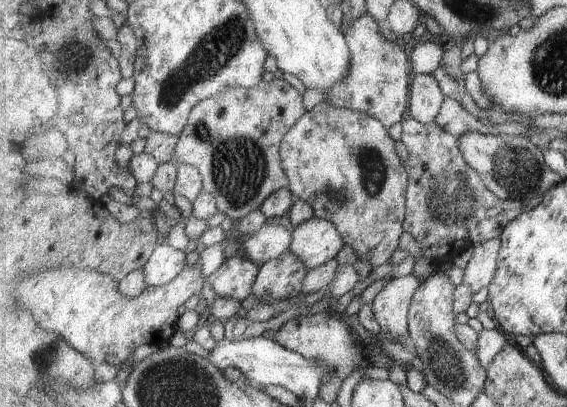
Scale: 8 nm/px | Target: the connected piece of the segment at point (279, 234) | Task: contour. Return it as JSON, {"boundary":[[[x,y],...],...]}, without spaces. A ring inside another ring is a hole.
{"boundary":[[[263,225],[252,235],[236,234],[241,250],[259,267],[291,250],[293,230],[282,225]]]}

